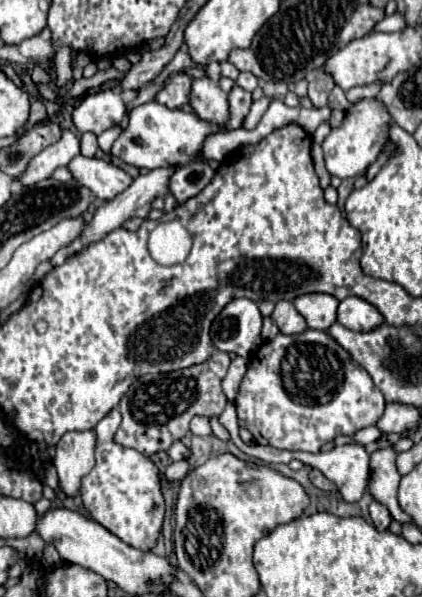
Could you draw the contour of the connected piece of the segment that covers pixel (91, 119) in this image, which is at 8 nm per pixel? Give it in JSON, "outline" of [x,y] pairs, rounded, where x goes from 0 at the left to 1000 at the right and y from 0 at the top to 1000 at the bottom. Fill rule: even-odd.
{"outline":[[[273,151],[206,157],[173,184],[173,208],[187,221],[239,224],[277,211],[296,194],[296,171]]]}

